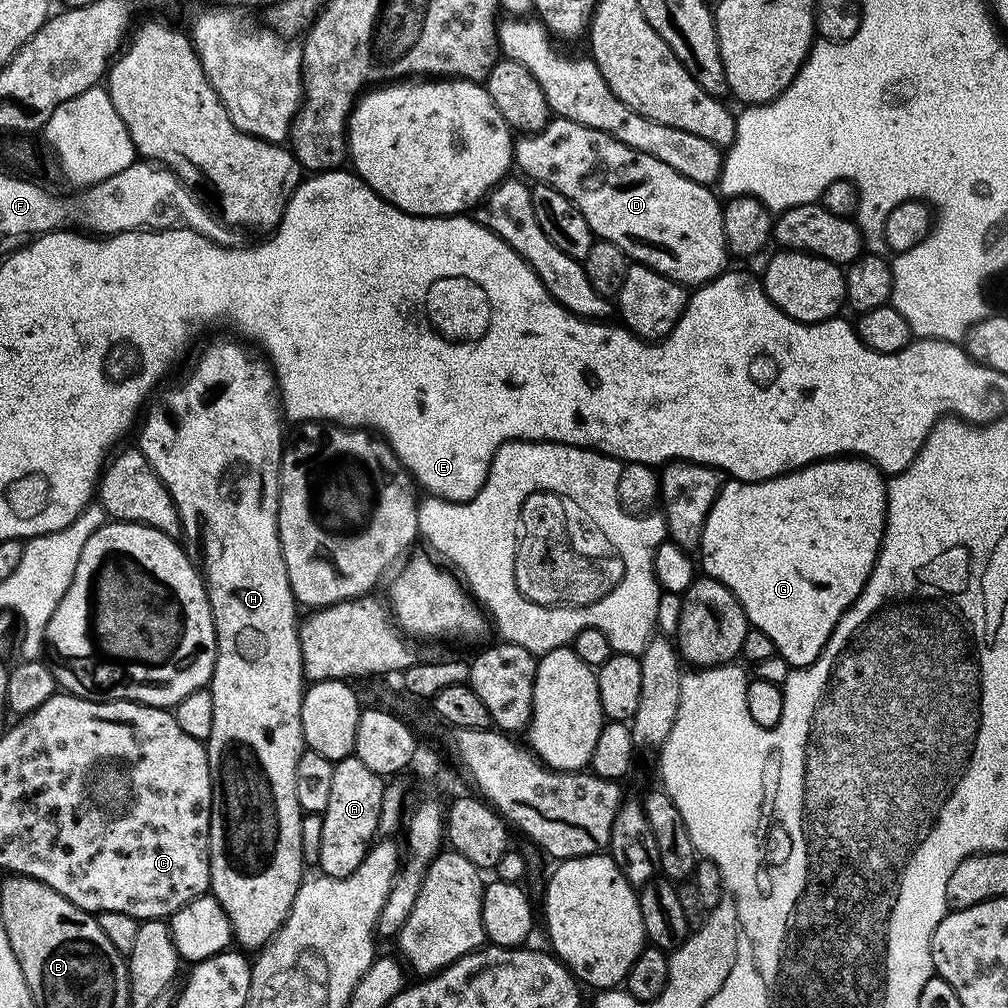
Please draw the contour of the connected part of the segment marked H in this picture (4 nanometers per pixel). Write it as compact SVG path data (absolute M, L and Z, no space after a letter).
M220 340L212 344L196 360L192 373L181 384L173 388L161 387L149 399L146 411L138 424L140 441L138 447L146 462L158 474L158 478L166 486L172 499L172 505L178 510L178 518L183 539L200 539L200 552L204 555L202 564L202 579L204 588L208 591L210 610L214 618L216 631L216 665L212 671L210 691L214 698L214 727L210 730L210 738L206 742L208 749L208 765L212 775L212 817L210 818L210 838L208 839L208 861L210 862L211 895L226 910L230 918L230 926L235 943L241 949L259 950L272 939L286 922L290 914L290 906L298 894L300 885L305 879L306 865L302 854L302 822L298 798L294 794L294 770L298 766L298 758L306 751L300 711L302 698L306 687L302 650L300 649L300 629L298 627L298 605L296 595L292 592L290 578L286 574L286 562L282 558L282 546L278 534L278 506L280 505L280 458L284 450L286 432L280 429L282 408L277 395L276 375L267 359L255 356L243 348L243 343L232 340Z

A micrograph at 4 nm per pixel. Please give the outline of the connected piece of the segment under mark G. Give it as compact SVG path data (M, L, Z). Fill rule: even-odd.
M863 458L818 460L814 464L807 464L805 468L795 468L792 472L785 472L784 475L775 476L769 480L745 482L728 478L720 488L718 498L706 518L706 526L702 530L698 549L698 555L700 555L698 564L705 577L722 582L722 586L726 586L732 591L734 598L738 598L749 625L762 630L762 634L770 637L770 642L774 642L776 647L776 655L781 656L788 663L789 669L809 668L824 652L826 642L838 626L842 614L855 602L858 594L862 594L862 590L874 570L874 562L880 553L880 543L884 537L884 519L887 517L888 485L885 473Z

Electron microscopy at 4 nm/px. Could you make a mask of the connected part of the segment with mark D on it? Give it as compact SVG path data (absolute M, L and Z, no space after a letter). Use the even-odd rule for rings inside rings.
M552 118L549 119L548 124L540 132L529 132L521 135L515 141L514 164L517 169L520 167L525 172L525 174L523 173L525 177L533 176L531 178L533 181L549 184L554 190L566 194L566 198L570 198L574 202L574 206L578 206L578 210L582 210L582 218L586 218L586 222L590 222L593 237L614 242L614 246L618 246L618 250L622 250L628 256L629 261L645 264L646 267L653 268L654 271L661 272L663 276L669 276L676 283L685 286L709 284L713 278L723 274L729 267L730 253L726 242L726 234L722 230L724 209L721 197L709 185L694 182L682 174L678 174L678 170L670 170L670 166L666 166L666 162L658 162L658 158L650 158L650 154L642 154L638 150L634 150L630 146L618 142L612 136L607 136L606 133L594 130L590 126L582 126L573 120Z

